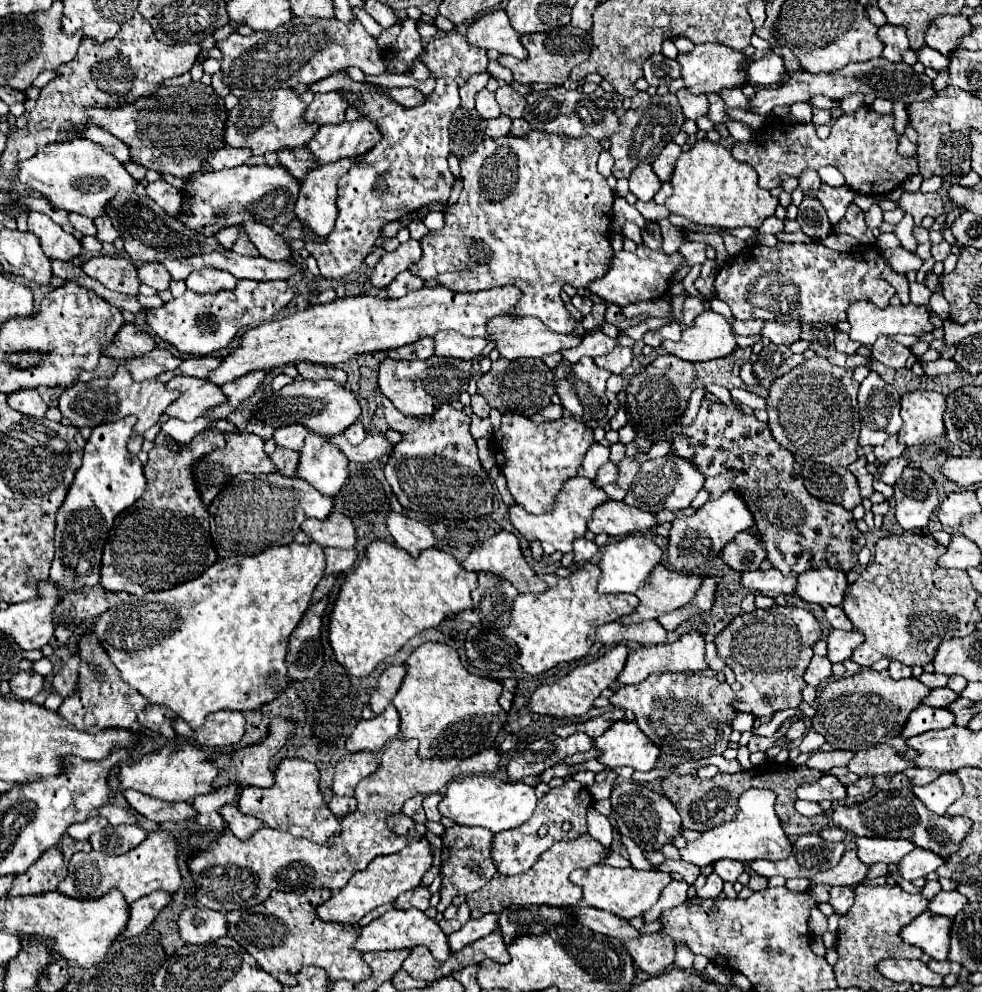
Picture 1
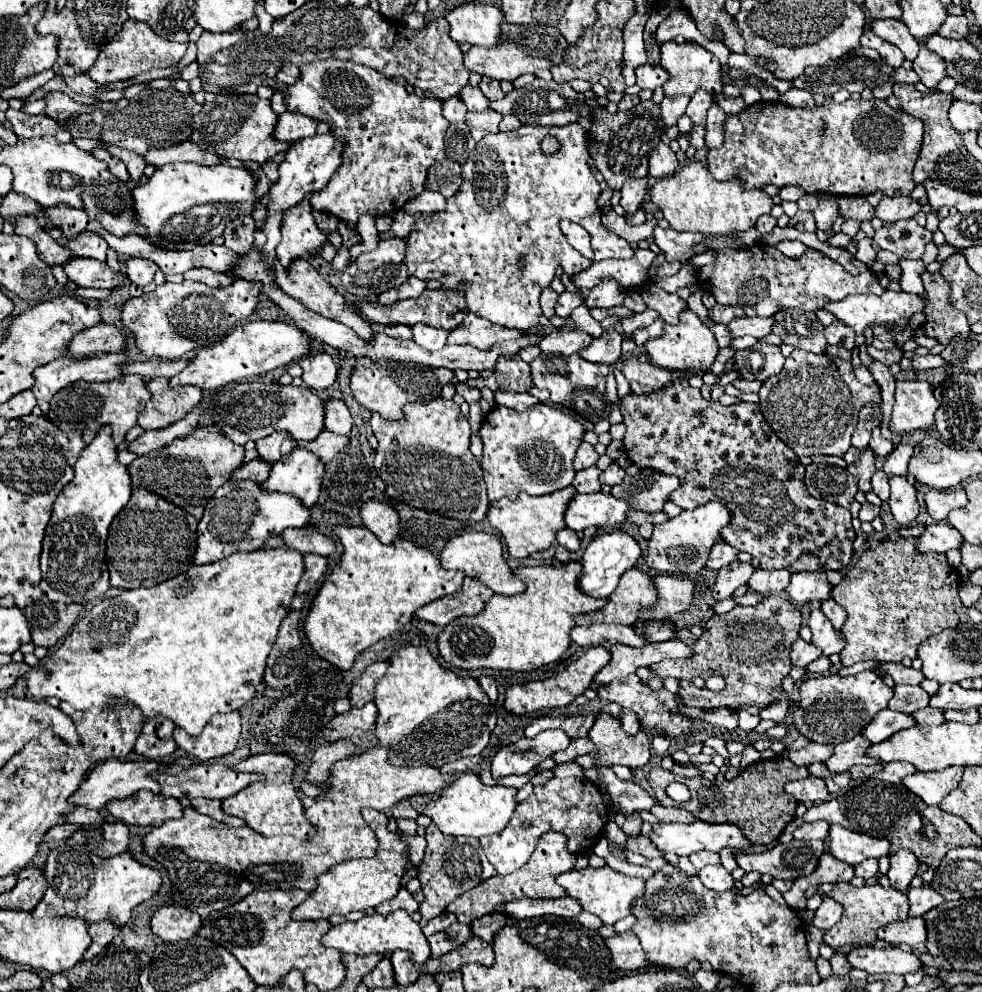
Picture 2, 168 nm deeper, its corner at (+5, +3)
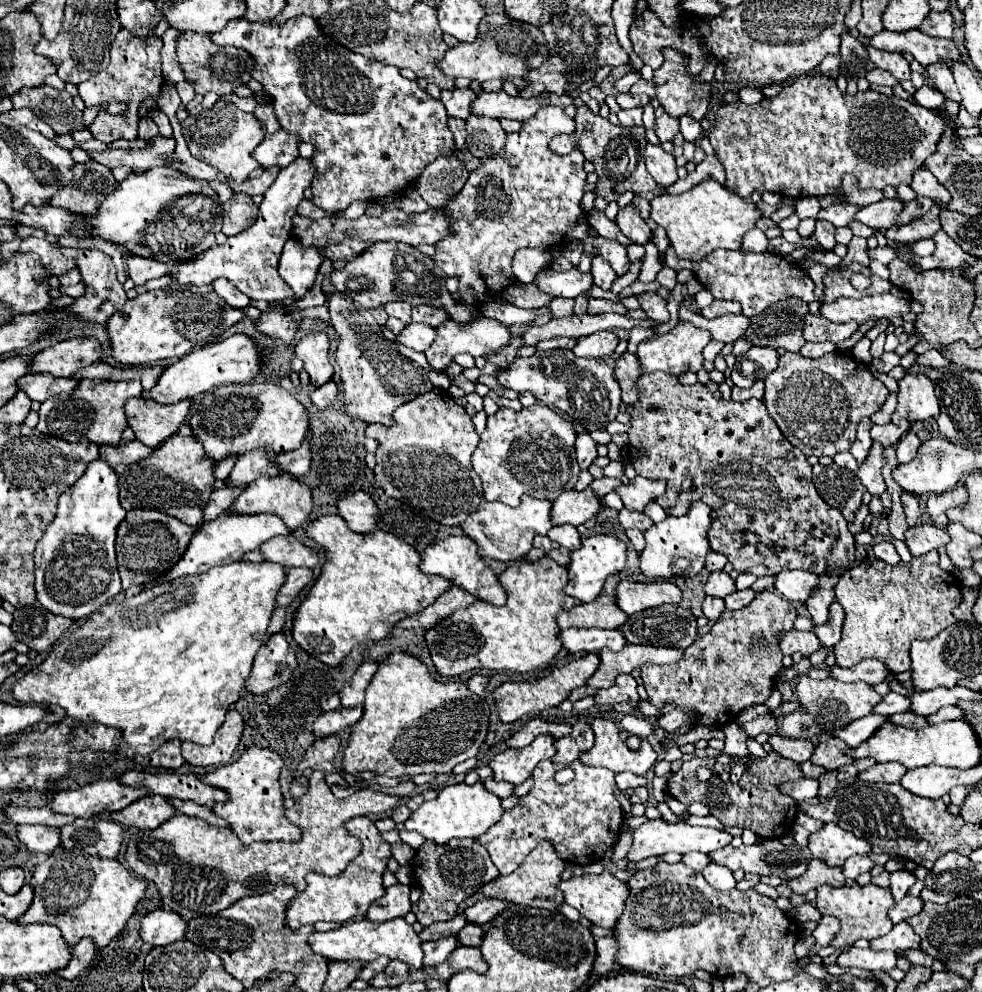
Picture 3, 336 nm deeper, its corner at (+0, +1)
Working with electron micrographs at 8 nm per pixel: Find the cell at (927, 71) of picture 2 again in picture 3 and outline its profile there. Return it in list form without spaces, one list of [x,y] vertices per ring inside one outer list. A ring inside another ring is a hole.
[[[938,62],[938,64],[930,64],[926,66],[926,72],[928,72],[928,78],[936,84],[936,88],[950,100],[956,100],[960,102],[960,94],[958,94],[958,88],[954,84],[954,76],[952,76],[952,70],[948,64],[944,62]]]

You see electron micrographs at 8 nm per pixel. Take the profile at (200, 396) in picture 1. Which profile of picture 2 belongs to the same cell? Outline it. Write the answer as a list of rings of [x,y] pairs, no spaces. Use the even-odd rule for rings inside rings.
[[[153,378],[147,382],[147,390],[151,392],[149,402],[137,418],[137,424],[143,430],[163,430],[173,422],[185,418],[201,402],[201,390],[193,386],[169,388],[169,380]]]

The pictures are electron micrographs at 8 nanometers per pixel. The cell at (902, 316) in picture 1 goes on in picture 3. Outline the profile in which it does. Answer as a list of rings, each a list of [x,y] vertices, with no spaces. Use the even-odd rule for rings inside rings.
[[[878,294],[870,298],[842,298],[830,304],[820,306],[820,314],[824,314],[830,322],[858,322],[864,324],[870,318],[892,318],[906,316],[910,312],[910,300],[894,294]]]

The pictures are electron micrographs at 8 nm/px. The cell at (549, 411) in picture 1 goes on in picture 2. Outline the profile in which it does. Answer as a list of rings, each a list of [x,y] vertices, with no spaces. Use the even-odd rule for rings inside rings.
[[[495,392],[495,404],[503,404],[509,406],[513,410],[525,410],[531,408],[531,404],[537,404],[539,400],[535,400],[531,394],[527,392]]]

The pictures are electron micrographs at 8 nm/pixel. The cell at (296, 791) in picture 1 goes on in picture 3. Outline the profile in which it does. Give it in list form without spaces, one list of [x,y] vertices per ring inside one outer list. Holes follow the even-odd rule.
[[[248,748],[236,762],[216,768],[214,772],[208,772],[202,776],[206,784],[214,784],[218,788],[224,788],[228,792],[228,800],[222,804],[214,804],[216,814],[222,814],[232,830],[240,836],[244,844],[250,842],[270,842],[270,840],[298,840],[302,836],[302,830],[292,824],[286,818],[286,806],[284,796],[280,790],[280,770],[284,762],[276,752],[270,752],[266,748]]]

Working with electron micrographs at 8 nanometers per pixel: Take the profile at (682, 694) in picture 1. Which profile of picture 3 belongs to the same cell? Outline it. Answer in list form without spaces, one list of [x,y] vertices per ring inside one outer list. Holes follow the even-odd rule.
[[[622,674],[616,678],[616,682],[610,688],[598,690],[594,694],[594,700],[598,704],[628,704],[628,706],[632,706],[632,710],[636,710],[638,702],[640,702],[636,686],[638,684],[630,674]]]

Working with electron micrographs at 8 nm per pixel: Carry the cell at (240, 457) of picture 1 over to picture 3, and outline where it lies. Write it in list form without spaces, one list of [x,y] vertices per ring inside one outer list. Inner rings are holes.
[[[174,434],[162,442],[154,454],[142,462],[130,464],[128,470],[120,476],[120,500],[126,510],[142,506],[162,510],[186,524],[198,526],[204,520],[204,506],[210,500],[214,490],[214,468],[216,462],[210,460],[204,452],[204,446],[194,440],[194,436]]]

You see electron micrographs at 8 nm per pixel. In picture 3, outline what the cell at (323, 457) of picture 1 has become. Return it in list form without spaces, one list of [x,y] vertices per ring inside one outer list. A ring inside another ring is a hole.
[[[280,474],[280,476],[262,476],[260,480],[254,480],[248,484],[248,488],[234,500],[230,512],[238,514],[258,514],[258,512],[270,512],[282,516],[286,520],[286,526],[292,530],[304,524],[312,512],[312,494],[310,488],[306,486],[304,480],[294,478],[290,474]]]

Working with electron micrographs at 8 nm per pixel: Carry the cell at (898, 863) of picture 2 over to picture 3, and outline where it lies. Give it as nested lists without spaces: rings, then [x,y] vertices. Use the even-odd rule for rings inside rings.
[[[898,870],[898,872],[892,872],[890,874],[890,890],[892,890],[892,896],[896,902],[900,902],[908,890],[912,888],[912,884],[916,882],[916,876],[914,872],[910,870]]]

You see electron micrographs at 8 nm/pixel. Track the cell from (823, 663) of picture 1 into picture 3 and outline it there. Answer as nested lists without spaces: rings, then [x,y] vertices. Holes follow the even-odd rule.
[[[790,630],[780,634],[780,650],[784,656],[792,656],[794,652],[800,652],[804,658],[810,658],[810,654],[818,652],[820,648],[822,648],[820,640],[814,632]]]

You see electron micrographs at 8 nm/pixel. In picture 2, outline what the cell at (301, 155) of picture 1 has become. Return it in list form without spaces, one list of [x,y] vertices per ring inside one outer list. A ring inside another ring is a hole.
[[[279,152],[279,154],[275,154],[269,162],[265,162],[265,164],[261,166],[261,170],[265,172],[265,176],[267,176],[271,182],[277,182],[277,178],[279,178],[277,168],[279,168],[279,164],[283,162],[283,158],[285,158],[285,152]]]

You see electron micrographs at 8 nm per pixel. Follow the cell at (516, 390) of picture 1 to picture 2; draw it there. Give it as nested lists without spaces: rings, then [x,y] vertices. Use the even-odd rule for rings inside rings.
[[[519,356],[513,358],[501,358],[497,362],[497,368],[493,370],[491,376],[487,378],[469,378],[467,380],[469,386],[475,388],[491,388],[493,392],[497,390],[505,390],[505,392],[527,392],[529,388],[533,388],[531,382],[531,372],[529,372],[529,364],[523,362]]]

